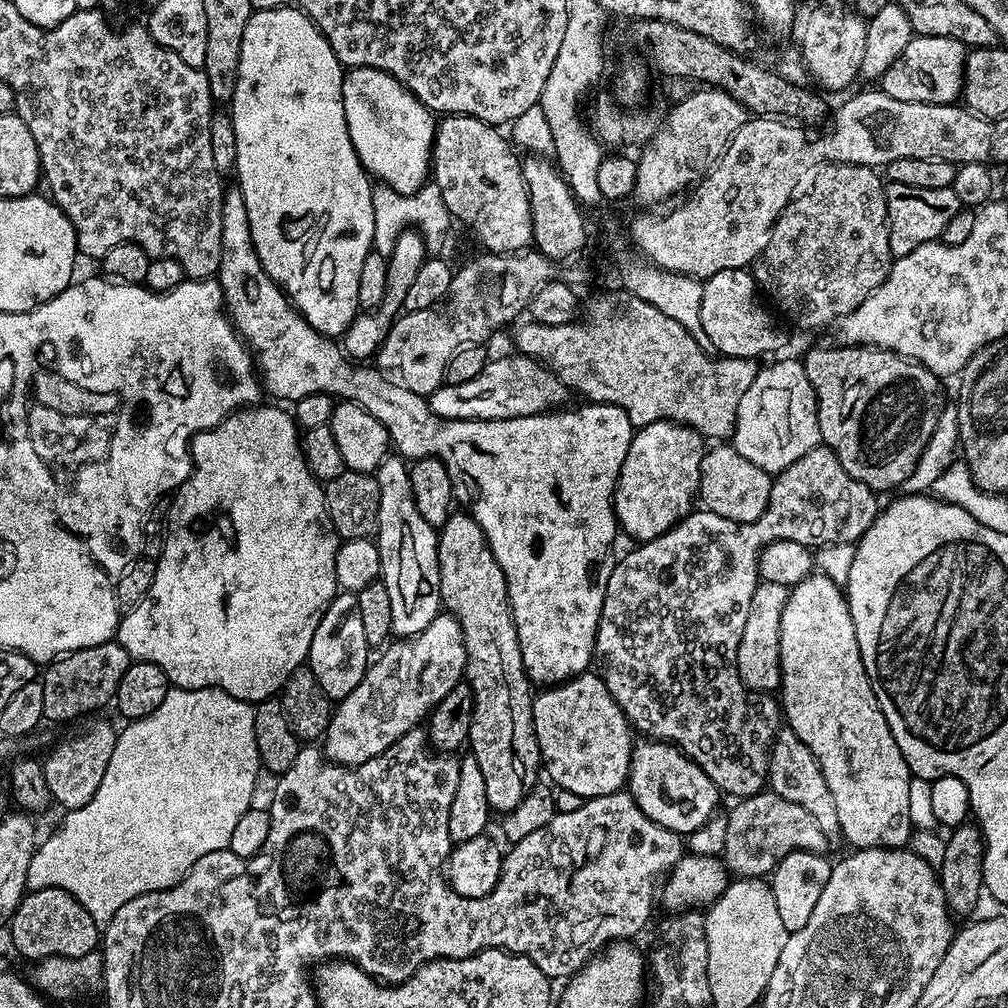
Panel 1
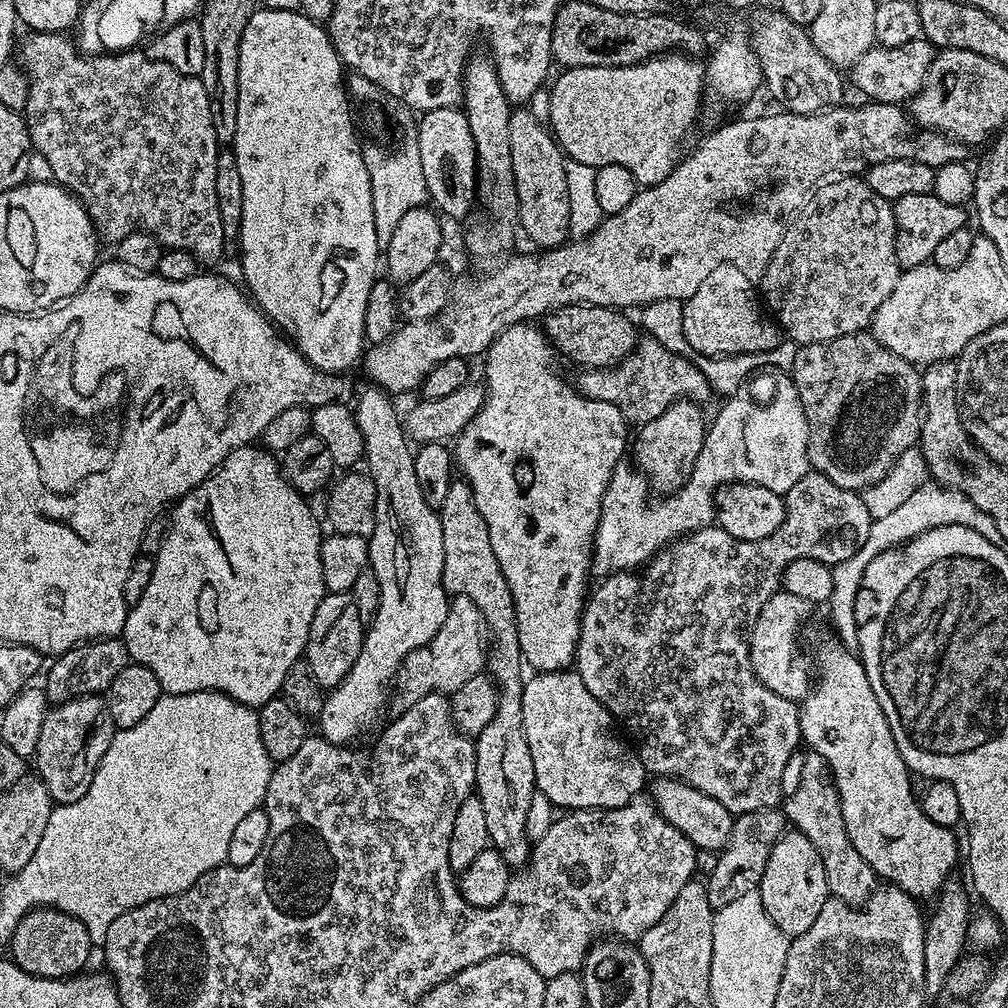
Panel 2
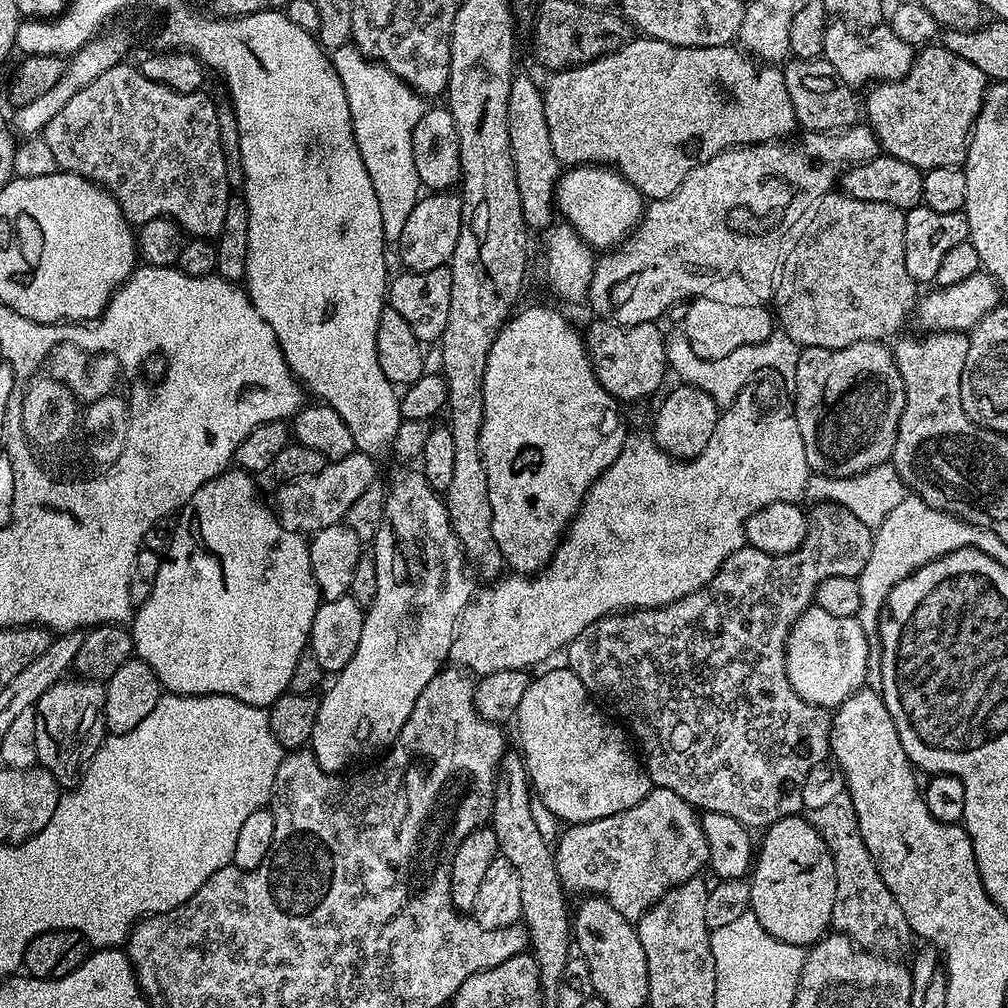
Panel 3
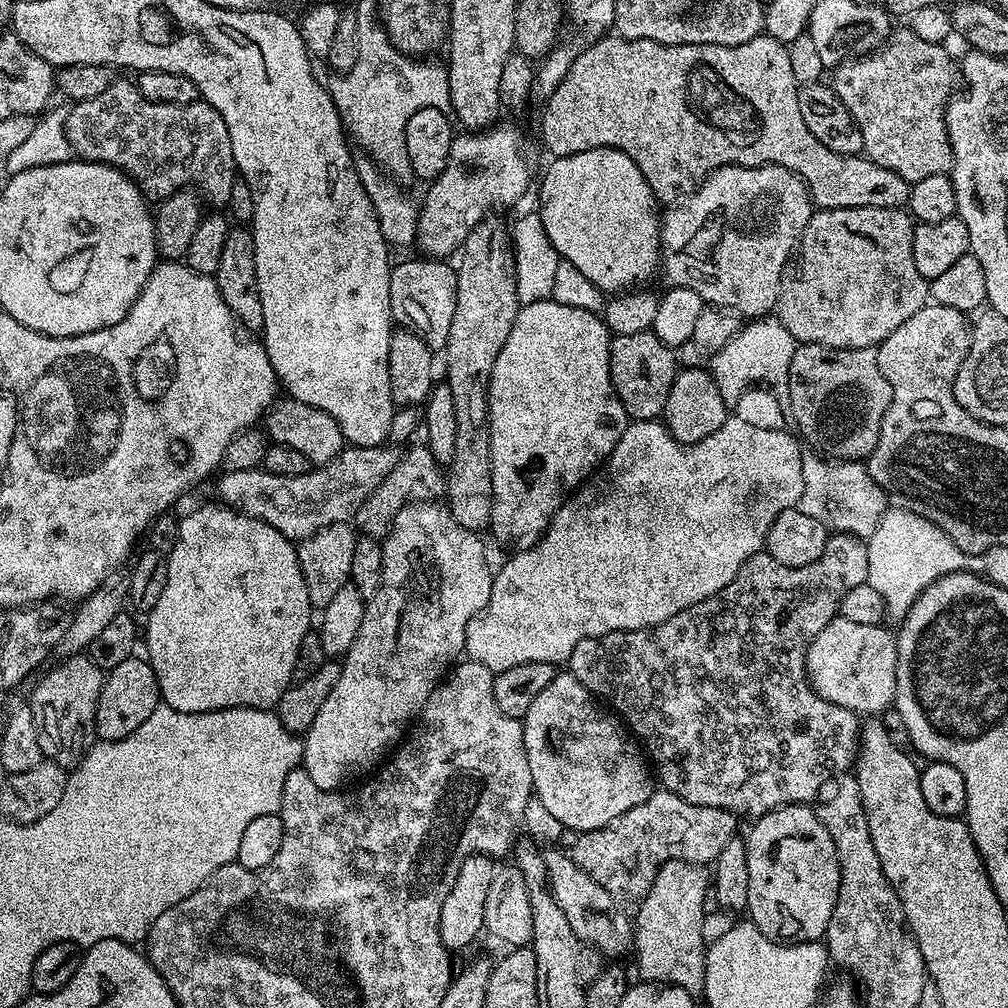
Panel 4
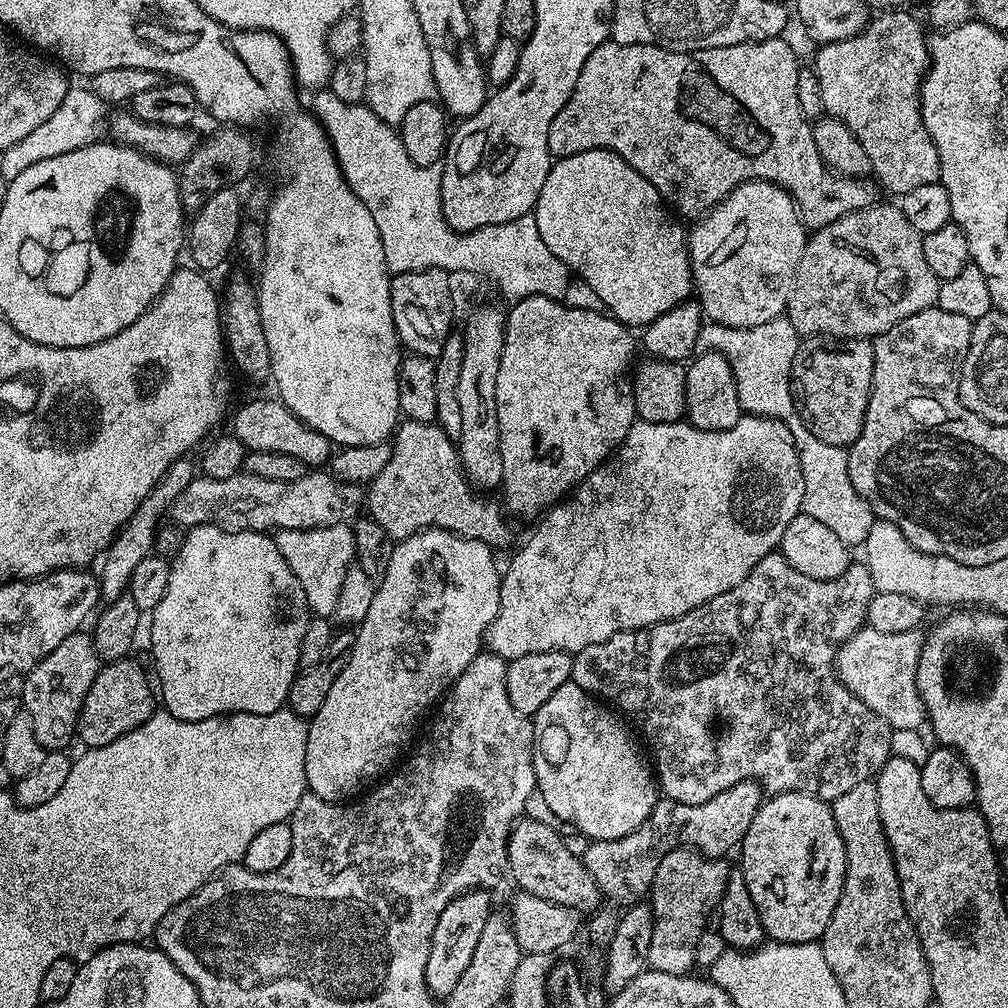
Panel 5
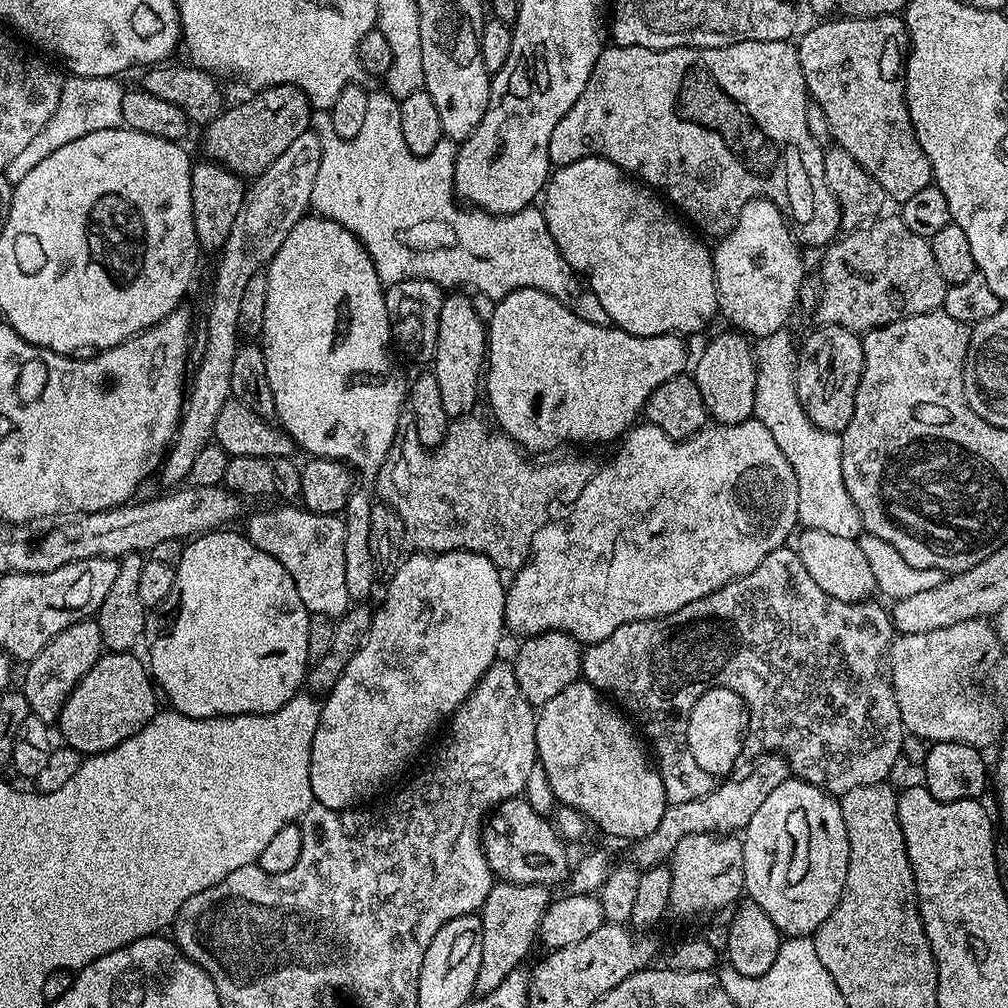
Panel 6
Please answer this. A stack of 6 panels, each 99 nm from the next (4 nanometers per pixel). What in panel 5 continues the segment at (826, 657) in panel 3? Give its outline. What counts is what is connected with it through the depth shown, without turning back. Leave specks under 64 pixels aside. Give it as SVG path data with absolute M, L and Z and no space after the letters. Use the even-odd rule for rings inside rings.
M865 626L840 645L836 654L838 679L866 706L870 706L874 714L886 718L888 725L897 733L912 732L926 724L924 703L916 685L924 637L925 633L920 630L882 634L882 630Z

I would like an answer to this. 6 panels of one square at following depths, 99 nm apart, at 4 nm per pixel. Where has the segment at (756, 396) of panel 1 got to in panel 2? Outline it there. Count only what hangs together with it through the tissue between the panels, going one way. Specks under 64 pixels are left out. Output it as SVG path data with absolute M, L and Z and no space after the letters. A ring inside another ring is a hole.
M791 378L780 384L780 389L776 391L776 404L768 404L768 408L756 408L753 404L748 404L748 400L735 400L732 395L723 403L716 421L713 424L711 421L704 433L704 449L696 459L692 477L678 491L653 498L649 482L639 468L622 462L614 470L602 498L600 521L596 527L596 537L592 540L592 572L595 575L604 578L616 572L639 569L647 565L660 549L669 547L698 528L709 527L716 520L717 492L726 484L757 484L766 486L766 490L783 494L790 490L790 486L794 486L794 482L798 482L798 478L808 473L810 465L806 410L802 410L802 398L798 398L798 390Z

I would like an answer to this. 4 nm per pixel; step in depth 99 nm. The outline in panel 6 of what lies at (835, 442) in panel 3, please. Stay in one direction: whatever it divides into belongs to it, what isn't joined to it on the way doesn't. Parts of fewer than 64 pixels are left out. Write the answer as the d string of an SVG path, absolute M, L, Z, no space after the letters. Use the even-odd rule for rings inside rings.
M826 324L816 326L816 329L805 338L804 344L802 340L796 357L796 393L802 402L802 410L806 410L810 422L814 422L816 428L839 433L844 431L854 414L854 398L863 369L864 342L857 333L846 330L842 326Z

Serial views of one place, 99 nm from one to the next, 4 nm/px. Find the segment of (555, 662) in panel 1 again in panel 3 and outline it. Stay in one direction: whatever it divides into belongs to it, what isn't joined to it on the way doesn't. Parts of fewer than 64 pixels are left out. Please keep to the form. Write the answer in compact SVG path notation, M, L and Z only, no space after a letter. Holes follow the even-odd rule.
M524 308L515 313L508 323L501 328L494 338L494 346L490 346L490 354L486 358L486 374L484 375L484 421L480 431L480 453L486 466L486 478L490 490L490 510L492 511L492 529L494 542L498 542L498 550L504 556L504 563L513 573L535 574L551 560L556 547L564 538L572 517L580 508L588 487L608 469L618 458L626 439L624 420L620 417L621 405L598 382L588 357L585 337L563 316L552 308Z

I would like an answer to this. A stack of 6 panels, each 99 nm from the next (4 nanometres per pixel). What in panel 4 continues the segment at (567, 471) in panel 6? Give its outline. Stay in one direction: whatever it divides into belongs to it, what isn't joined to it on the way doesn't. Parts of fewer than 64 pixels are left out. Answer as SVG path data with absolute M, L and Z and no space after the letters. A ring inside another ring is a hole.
M424 450L414 453L413 456L405 455L398 462L398 466L390 470L382 486L378 486L378 490L374 490L374 494L370 494L366 502L362 502L362 506L356 511L354 517L355 527L365 536L373 536L376 540L383 541L391 530L395 516L403 507L413 501L427 501L429 497L443 497L445 492L446 472L437 460L433 460Z

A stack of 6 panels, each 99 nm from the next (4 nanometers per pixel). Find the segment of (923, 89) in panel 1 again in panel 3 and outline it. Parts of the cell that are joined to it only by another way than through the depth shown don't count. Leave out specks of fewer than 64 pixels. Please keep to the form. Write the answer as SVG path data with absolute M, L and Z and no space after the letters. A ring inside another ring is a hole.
M832 22L825 30L822 56L830 62L830 66L834 66L834 70L838 70L838 78L842 78L842 82L853 86L871 86L885 80L903 78L916 61L916 53L917 49L902 42L890 26L877 26L863 32L847 22Z

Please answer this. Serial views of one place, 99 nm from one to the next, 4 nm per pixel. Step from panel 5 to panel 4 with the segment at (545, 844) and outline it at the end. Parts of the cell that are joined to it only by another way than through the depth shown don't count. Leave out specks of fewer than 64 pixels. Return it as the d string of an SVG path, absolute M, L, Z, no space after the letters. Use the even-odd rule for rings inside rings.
M545 851L544 861L548 871L548 889L552 892L554 902L558 902L562 914L566 914L577 938L587 947L597 948L605 958L624 956L627 952L629 955L634 948L634 924L629 913L617 906L604 887L594 882L594 878L590 878L582 866L572 861L567 851Z

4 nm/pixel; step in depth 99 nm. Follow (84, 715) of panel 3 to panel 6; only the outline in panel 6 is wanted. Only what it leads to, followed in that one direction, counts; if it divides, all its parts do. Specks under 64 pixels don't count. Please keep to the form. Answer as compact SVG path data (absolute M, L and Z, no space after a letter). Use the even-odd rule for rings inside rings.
M95 618L79 620L66 626L62 634L55 636L33 660L27 661L25 668L28 669L24 672L22 691L28 703L29 713L42 718L42 722L49 726L55 725L60 719L60 711L66 698L72 693L74 686L78 686L78 682L90 670L90 666L98 662L104 651L102 634L98 630Z

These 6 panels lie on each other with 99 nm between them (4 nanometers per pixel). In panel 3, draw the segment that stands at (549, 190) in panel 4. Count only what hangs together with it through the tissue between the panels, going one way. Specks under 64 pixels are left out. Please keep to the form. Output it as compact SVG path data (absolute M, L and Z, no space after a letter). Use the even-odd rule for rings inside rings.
M585 164L569 167L561 175L560 182L556 185L555 207L589 248L611 250L640 223L646 200L619 170L611 166Z

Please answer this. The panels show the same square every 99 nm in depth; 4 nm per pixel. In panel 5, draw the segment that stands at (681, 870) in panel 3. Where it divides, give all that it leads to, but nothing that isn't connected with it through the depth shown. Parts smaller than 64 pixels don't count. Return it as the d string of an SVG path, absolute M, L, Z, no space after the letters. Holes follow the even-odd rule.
M754 780L738 782L733 788L722 794L714 794L714 798L710 798L710 802L701 804L683 804L667 798L660 798L657 799L650 818L646 818L646 822L642 822L642 826L638 826L636 830L622 838L591 841L587 845L589 848L582 852L582 859L586 870L592 874L594 882L600 887L601 893L607 899L608 896L612 899L609 901L620 906L639 904L651 893L654 874L658 870L658 862L662 862L662 858L666 858L666 854L670 854L670 850L691 846L703 856L727 857L729 855L727 852L731 848L733 851L743 840L746 830L750 830L750 822L754 822L754 814L760 808L761 803L762 789Z

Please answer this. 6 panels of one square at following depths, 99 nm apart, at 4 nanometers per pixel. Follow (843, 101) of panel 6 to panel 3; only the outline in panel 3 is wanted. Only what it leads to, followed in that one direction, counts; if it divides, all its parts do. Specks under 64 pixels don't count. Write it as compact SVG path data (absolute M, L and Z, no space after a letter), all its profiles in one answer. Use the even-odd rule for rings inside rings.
M924 46L917 51L916 61L903 78L871 85L867 89L868 97L865 100L863 97L862 108L866 113L868 127L872 129L881 149L887 155L902 158L902 162L910 162L910 166L921 170L938 166L958 168L968 156L968 142L972 128L976 124L989 87L989 77L985 76L982 70L978 70L974 62L966 62L966 58L958 58L942 46Z

